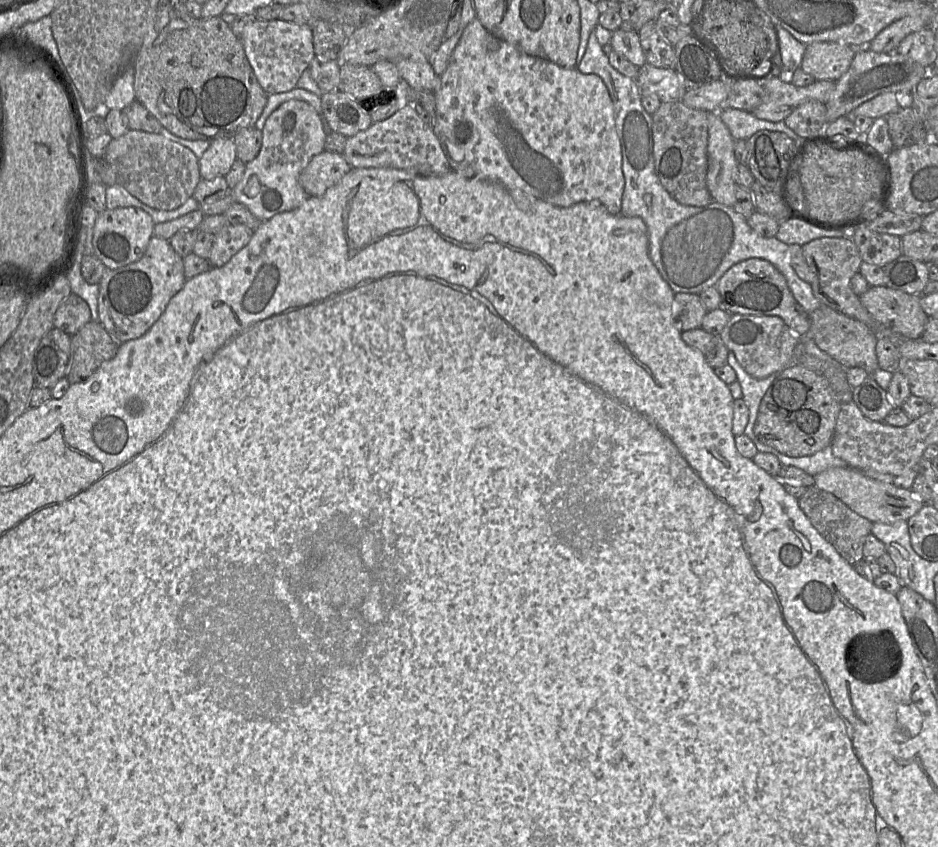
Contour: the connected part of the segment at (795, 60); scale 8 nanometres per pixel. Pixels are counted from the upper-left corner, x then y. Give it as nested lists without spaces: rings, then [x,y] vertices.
[[[776,26],[775,31],[783,63],[782,71],[777,78],[784,83],[793,84],[794,72],[801,67],[806,46],[780,26]]]

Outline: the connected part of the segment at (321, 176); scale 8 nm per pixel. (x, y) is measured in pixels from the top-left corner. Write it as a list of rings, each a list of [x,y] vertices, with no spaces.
[[[324,150],[300,173],[299,183],[309,197],[321,196],[352,169],[342,154]]]

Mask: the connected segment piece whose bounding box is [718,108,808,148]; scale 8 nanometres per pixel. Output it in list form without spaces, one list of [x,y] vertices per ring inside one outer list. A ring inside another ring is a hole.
[[[736,108],[725,109],[721,113],[718,113],[718,115],[736,140],[747,140],[760,130],[769,130],[786,134],[802,148],[808,143],[807,140],[802,139],[802,137],[790,129],[784,121],[770,122],[759,119],[750,112]]]

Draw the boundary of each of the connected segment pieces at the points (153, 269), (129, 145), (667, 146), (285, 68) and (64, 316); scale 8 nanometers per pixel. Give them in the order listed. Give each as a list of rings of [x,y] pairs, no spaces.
[[[152,236],[142,258],[117,269],[106,269],[99,282],[98,320],[118,342],[143,336],[185,284],[184,262],[169,240]]]
[[[128,130],[119,138],[113,138],[104,155],[97,160],[97,180],[106,186],[119,185],[145,205],[170,211],[183,205],[190,198],[200,181],[199,159],[185,146],[166,139],[160,134]]]
[[[662,101],[652,116],[655,172],[665,190],[678,203],[705,206],[714,201],[707,188],[708,112],[680,102]]]
[[[254,19],[244,27],[240,40],[259,84],[268,95],[294,89],[302,73],[316,57],[312,27],[306,24],[295,24],[280,19]]]
[[[73,293],[60,304],[54,315],[54,327],[69,336],[77,333],[90,321],[91,312],[87,302]]]

